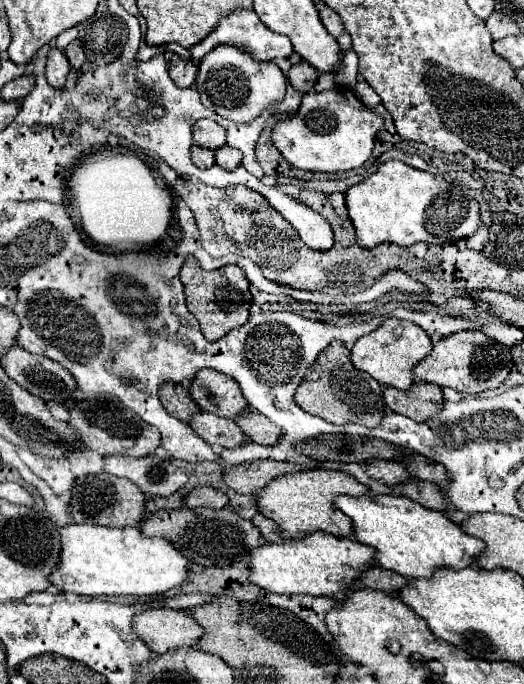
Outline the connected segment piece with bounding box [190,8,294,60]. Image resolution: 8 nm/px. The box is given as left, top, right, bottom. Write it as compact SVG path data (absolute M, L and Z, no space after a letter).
M234 8L234 12L230 12L228 16L224 16L224 20L220 24L216 24L216 30L210 32L208 38L200 40L200 44L194 44L190 48L190 54L194 60L200 60L206 56L208 50L216 48L218 44L226 44L226 42L236 42L240 46L246 46L246 50L252 52L252 56L256 60L278 60L278 58L288 58L293 52L293 46L287 36L272 32L268 29L256 16L254 10L242 10L242 8Z

